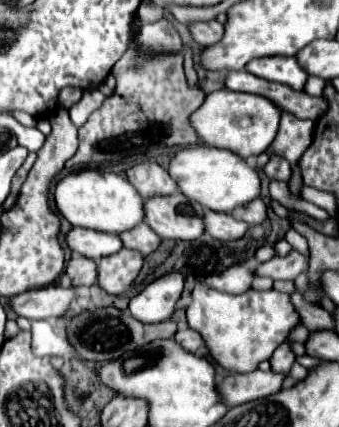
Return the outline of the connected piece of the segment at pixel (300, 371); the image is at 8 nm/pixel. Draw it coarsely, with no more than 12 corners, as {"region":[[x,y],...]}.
{"region":[[293,363],[287,373],[285,389],[303,381],[309,371],[303,365]]}

